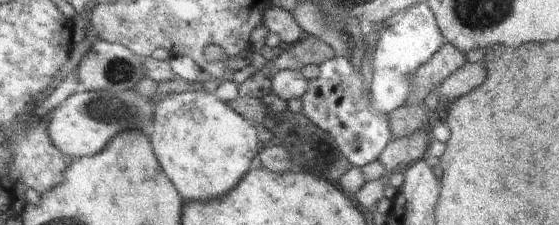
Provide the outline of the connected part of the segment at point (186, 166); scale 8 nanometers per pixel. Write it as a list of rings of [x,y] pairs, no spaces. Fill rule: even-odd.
[[[204,89],[170,93],[163,100],[158,101],[154,108],[149,138],[162,170],[176,186],[184,204],[196,200],[210,202],[210,200],[224,198],[224,194],[236,188],[242,174],[250,170],[250,162],[259,153],[260,146],[253,123],[236,113],[225,102],[220,101],[214,92]]]

